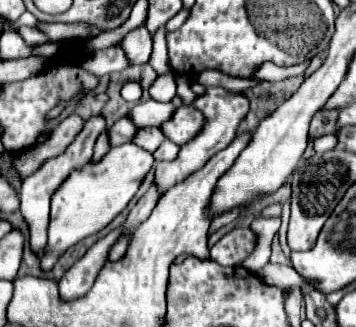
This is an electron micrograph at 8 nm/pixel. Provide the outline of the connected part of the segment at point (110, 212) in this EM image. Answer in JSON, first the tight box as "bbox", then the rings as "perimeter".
{"bbox":[40,144,154,270],"perimeter":[[[122,144],[122,146],[110,148],[108,154],[102,156],[102,160],[98,160],[98,162],[90,160],[84,168],[74,170],[60,184],[60,188],[52,194],[48,244],[40,258],[42,268],[50,270],[68,248],[72,248],[78,242],[82,242],[84,238],[104,230],[128,206],[128,202],[136,194],[140,182],[152,168],[152,164],[154,164],[154,158],[150,152],[146,152],[138,146],[132,146],[132,144]]]}

